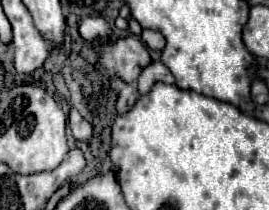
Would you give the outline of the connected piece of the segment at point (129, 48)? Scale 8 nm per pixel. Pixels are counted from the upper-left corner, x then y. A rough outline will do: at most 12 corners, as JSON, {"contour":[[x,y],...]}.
{"contour":[[120,37],[96,49],[102,71],[134,83],[152,63],[140,37]]}

